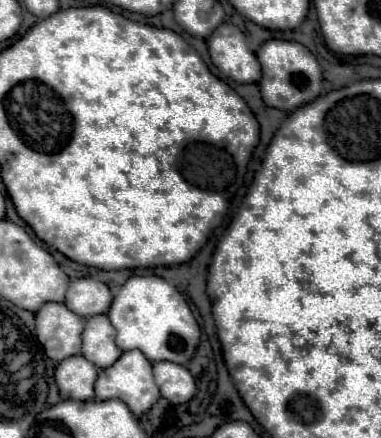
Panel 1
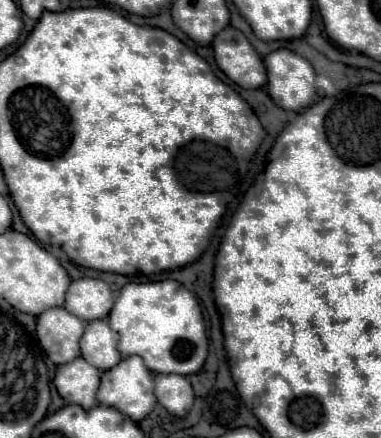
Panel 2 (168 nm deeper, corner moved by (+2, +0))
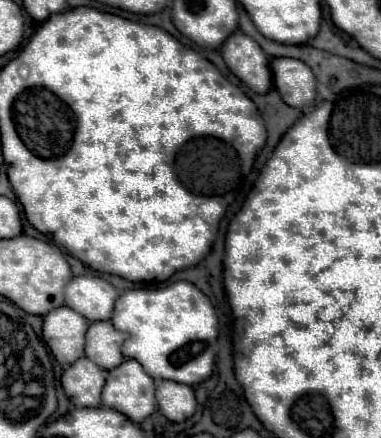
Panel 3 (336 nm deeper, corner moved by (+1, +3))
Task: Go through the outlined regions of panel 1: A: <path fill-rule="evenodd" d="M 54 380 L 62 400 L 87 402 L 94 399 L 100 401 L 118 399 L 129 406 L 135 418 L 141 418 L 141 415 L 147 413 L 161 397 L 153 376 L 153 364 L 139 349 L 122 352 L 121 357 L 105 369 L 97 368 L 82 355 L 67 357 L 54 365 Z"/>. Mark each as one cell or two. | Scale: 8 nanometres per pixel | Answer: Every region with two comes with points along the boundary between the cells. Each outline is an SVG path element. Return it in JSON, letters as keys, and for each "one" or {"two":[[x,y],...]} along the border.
{"A":{"two":[[99,369],[93,383],[95,398]]}}

